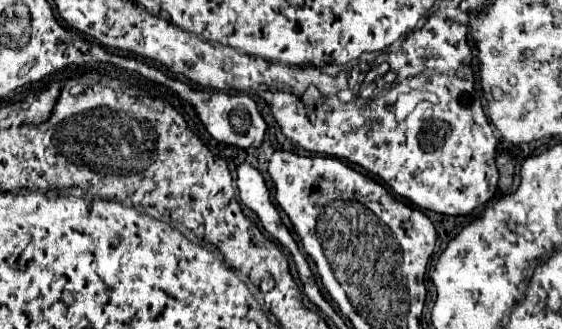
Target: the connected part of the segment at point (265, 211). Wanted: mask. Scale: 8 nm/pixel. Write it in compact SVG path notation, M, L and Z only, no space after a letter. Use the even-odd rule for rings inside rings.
M241 164L237 170L239 170L237 188L239 188L239 196L241 196L243 206L247 206L257 216L259 224L263 226L263 230L271 238L275 238L286 250L289 250L293 258L305 258L301 254L301 250L297 248L295 240L291 238L289 230L281 222L281 216L279 216L277 208L271 204L269 190L265 186L263 176L249 164Z

